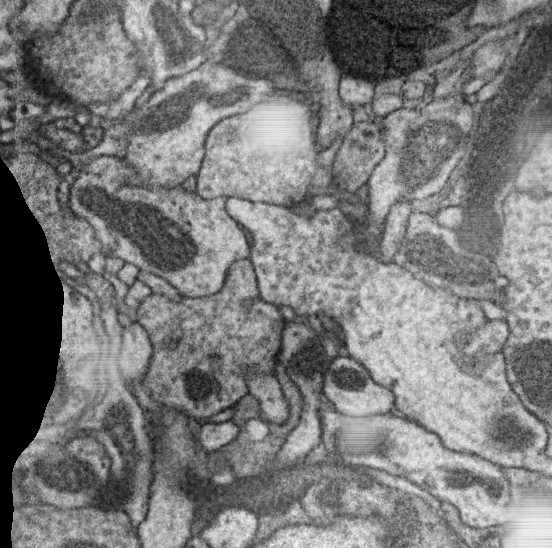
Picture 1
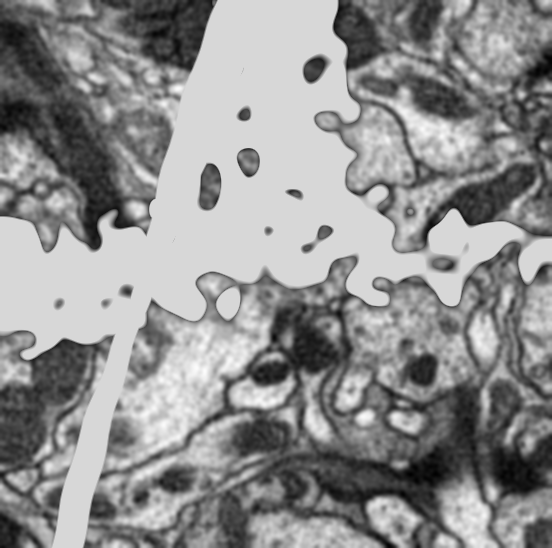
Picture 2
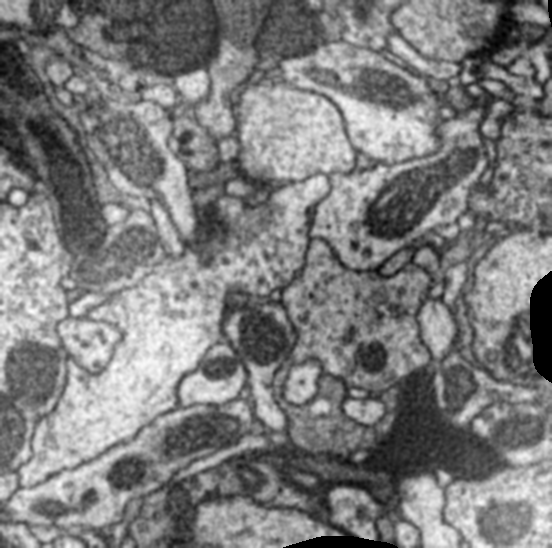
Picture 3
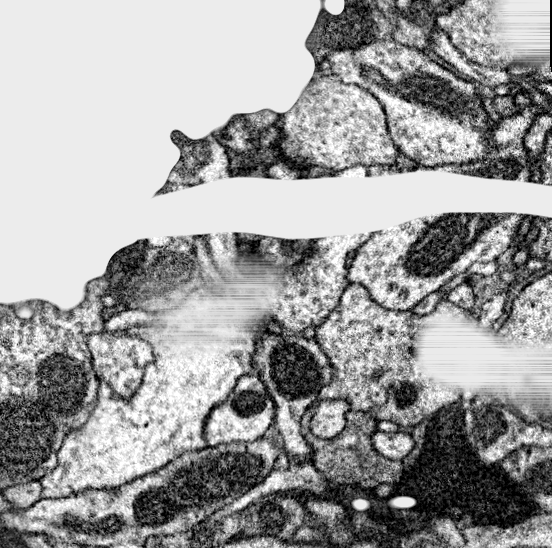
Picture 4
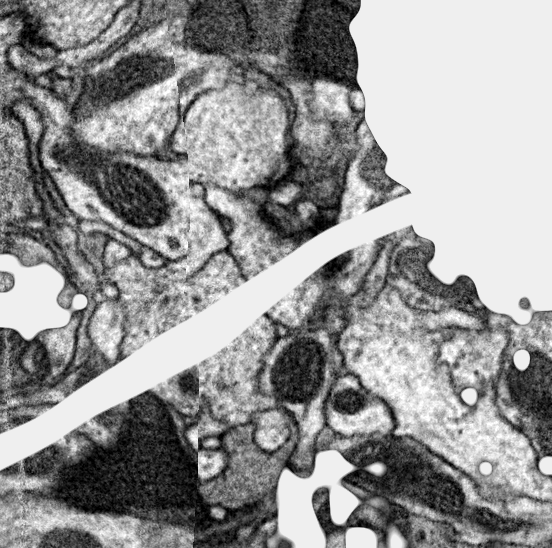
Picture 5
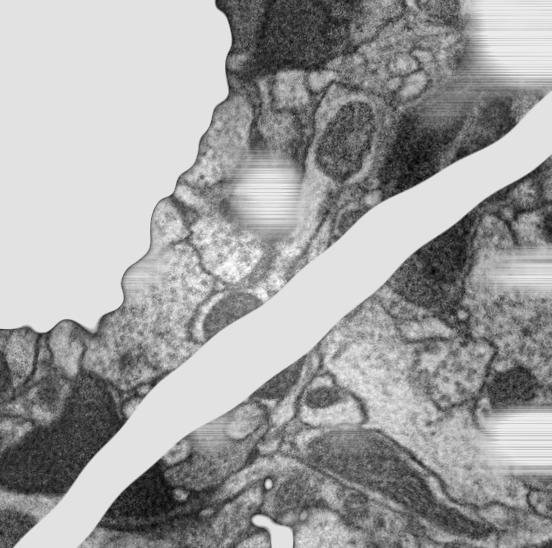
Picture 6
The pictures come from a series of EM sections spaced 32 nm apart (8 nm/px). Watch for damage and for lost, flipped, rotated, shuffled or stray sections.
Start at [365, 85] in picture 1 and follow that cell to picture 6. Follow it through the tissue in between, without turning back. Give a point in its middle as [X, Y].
[289, 85]

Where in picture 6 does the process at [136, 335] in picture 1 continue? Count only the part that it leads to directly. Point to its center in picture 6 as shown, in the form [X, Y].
[65, 350]

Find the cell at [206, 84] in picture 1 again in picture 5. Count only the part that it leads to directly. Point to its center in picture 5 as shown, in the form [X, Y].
[130, 100]

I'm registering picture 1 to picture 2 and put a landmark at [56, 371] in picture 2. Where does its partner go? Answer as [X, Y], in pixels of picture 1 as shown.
[542, 373]

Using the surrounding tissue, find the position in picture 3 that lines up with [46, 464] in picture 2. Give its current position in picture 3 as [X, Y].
[25, 471]

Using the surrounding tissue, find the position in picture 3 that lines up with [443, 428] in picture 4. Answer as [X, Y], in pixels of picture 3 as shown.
[415, 390]

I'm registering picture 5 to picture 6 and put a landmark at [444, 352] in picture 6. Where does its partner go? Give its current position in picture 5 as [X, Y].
[462, 341]

